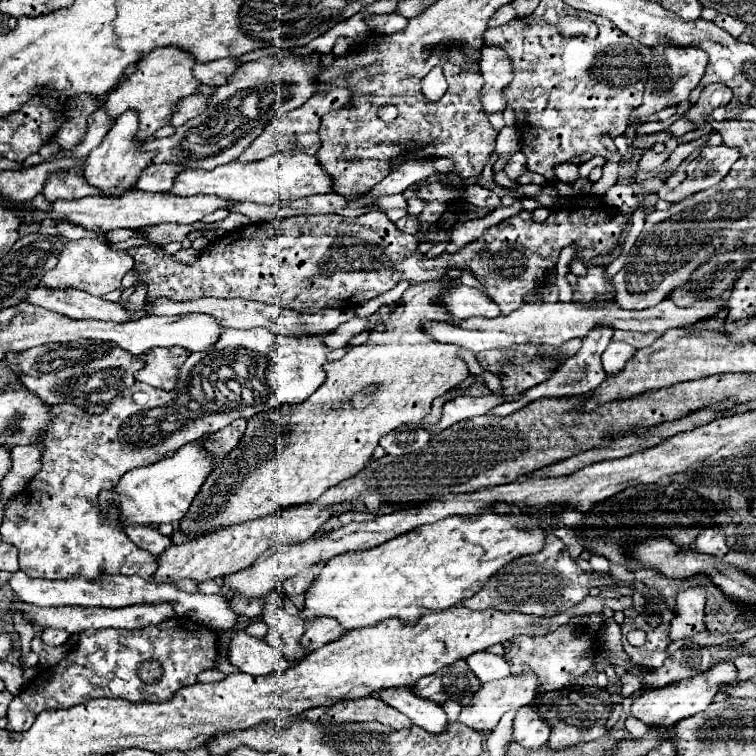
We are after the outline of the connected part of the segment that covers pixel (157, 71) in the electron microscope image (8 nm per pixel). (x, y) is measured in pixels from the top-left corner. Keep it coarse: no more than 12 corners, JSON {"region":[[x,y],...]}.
{"region":[[155,48],[109,92],[107,114],[139,114],[139,138],[199,92],[195,58]]}

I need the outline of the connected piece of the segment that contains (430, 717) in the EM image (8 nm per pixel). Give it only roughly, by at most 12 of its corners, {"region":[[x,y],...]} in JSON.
{"region":[[383,688],[375,696],[431,734],[449,724],[441,704],[411,688]]}

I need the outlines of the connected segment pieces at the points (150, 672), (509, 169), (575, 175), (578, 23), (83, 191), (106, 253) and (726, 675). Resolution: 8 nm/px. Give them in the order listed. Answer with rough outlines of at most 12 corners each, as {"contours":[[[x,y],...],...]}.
{"contours":[[[143,664],[139,676],[145,682],[159,678],[159,664]],[[521,152],[509,158],[505,174],[517,180],[527,172]],[[573,162],[555,166],[557,180],[573,184],[579,180],[579,166]],[[563,16],[557,30],[565,38],[595,38],[597,26],[579,16]],[[81,170],[51,176],[43,188],[47,202],[101,194]],[[101,238],[69,240],[47,288],[95,296],[121,286],[135,266]],[[733,662],[635,698],[647,726],[677,724],[707,710],[737,682]]]}

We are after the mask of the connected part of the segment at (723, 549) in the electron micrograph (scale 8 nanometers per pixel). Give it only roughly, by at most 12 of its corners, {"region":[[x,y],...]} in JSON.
{"region":[[713,530],[697,536],[697,552],[723,558],[729,550],[725,536]]}

